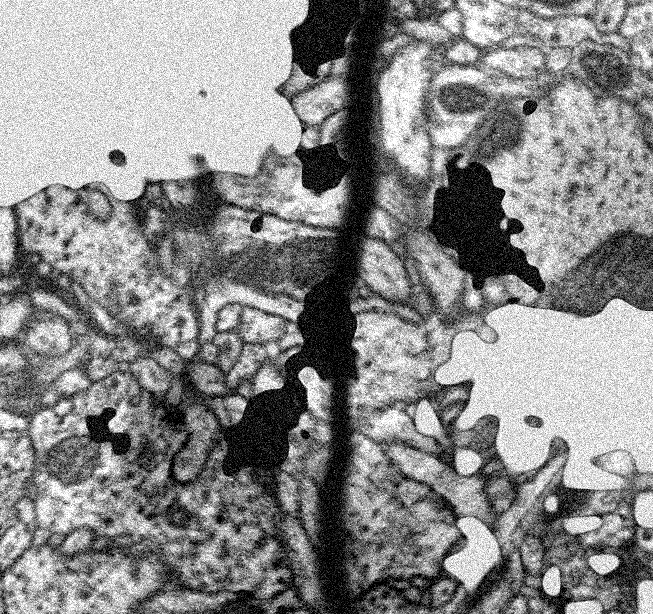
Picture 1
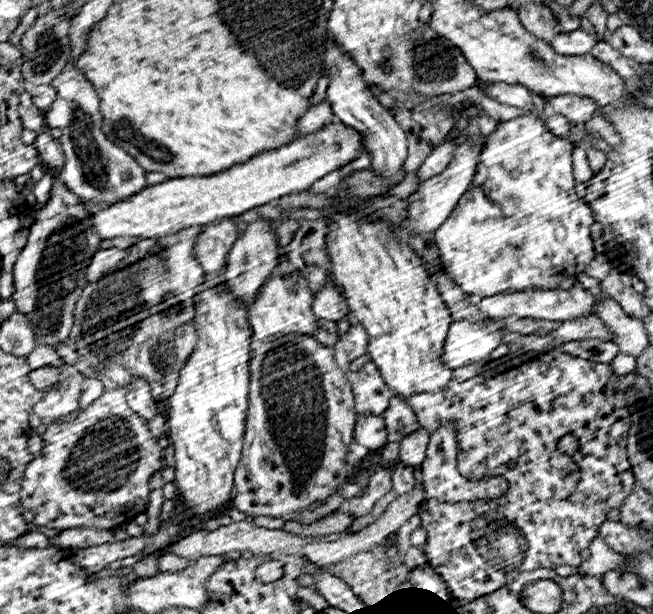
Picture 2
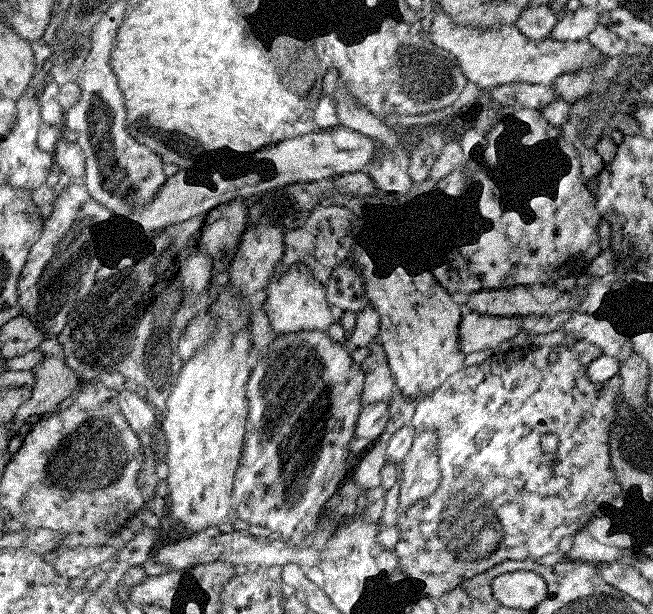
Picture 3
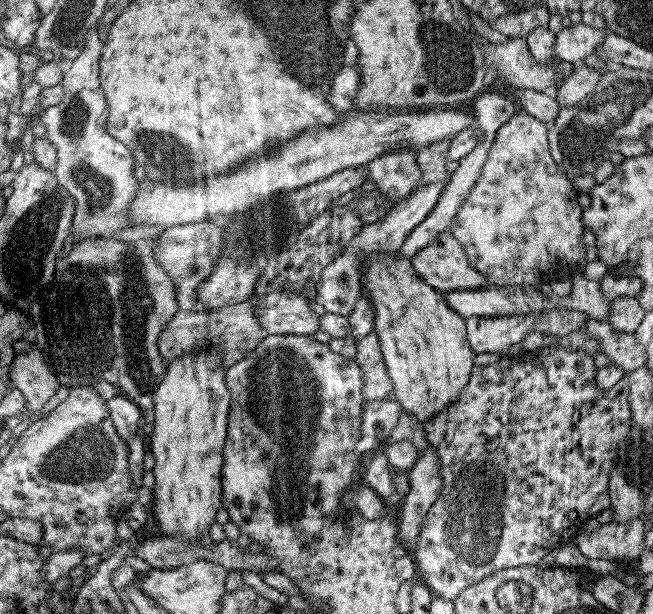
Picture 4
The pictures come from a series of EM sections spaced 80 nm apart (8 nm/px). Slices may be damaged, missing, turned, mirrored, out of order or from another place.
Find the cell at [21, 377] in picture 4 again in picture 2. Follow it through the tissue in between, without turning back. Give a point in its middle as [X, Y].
[62, 401]

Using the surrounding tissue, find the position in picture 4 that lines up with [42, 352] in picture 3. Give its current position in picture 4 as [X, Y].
[24, 356]

